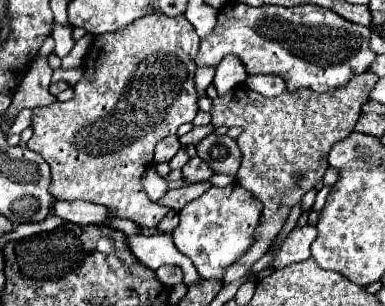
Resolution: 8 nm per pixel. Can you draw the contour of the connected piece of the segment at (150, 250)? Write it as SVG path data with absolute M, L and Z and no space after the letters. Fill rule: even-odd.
M171 234L127 236L127 242L129 242L131 252L137 256L137 260L145 264L147 268L157 270L159 266L165 266L165 264L177 264L187 274L187 286L193 286L201 280L193 262L175 248Z

